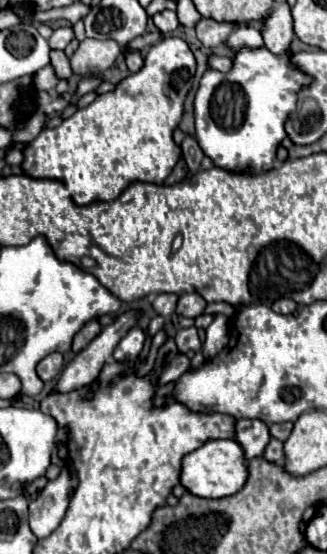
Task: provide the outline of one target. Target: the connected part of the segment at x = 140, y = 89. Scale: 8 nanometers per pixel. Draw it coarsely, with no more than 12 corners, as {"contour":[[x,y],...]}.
{"contour":[[174,36],[44,128],[22,174],[78,206],[162,184],[196,60]]}

